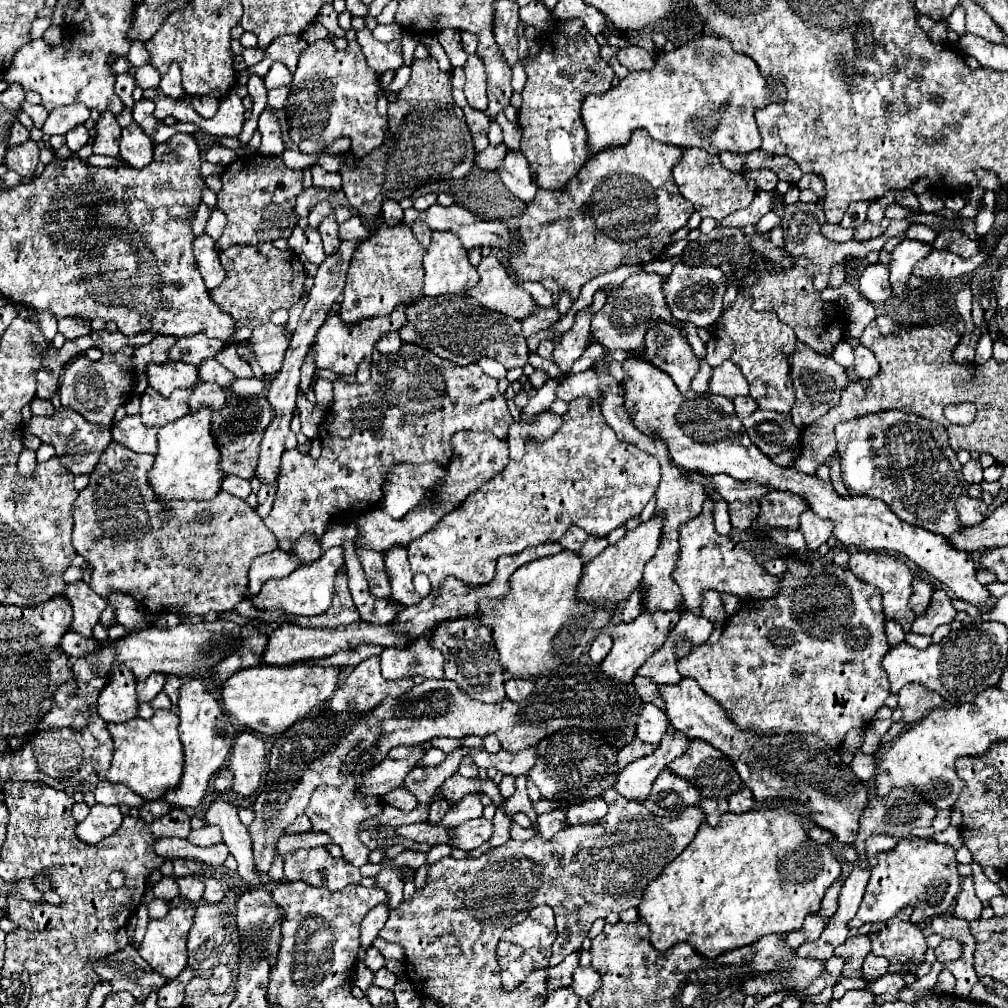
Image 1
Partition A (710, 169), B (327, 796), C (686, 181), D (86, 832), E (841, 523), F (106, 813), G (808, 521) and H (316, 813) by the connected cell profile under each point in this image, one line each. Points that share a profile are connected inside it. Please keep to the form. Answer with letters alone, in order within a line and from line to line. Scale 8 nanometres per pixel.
A C
B H
D F
E
G

